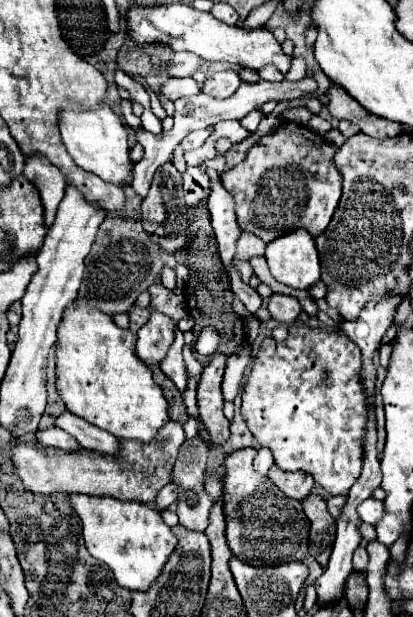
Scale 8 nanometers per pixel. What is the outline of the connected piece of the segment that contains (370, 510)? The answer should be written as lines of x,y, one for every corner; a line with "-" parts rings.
367,498
365,502
359,504
357,512
359,512
359,516
361,516
363,522
375,526
375,522
379,522
379,518
383,516
383,502
379,502
375,498

